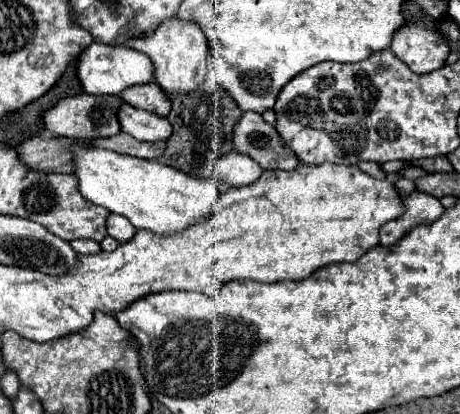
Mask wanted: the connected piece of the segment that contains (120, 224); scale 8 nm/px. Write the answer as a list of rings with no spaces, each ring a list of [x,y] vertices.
[[[108,215],[106,227],[108,227],[108,235],[114,237],[116,241],[120,241],[120,243],[128,241],[136,233],[134,225],[130,221],[122,219],[122,215]]]

